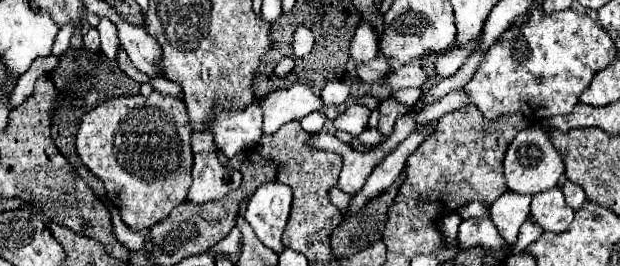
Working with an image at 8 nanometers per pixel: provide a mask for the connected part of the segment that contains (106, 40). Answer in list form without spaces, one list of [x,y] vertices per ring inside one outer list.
[[[100,18],[96,27],[101,41],[100,50],[110,59],[117,60],[120,41],[117,35],[116,26],[106,18]]]

